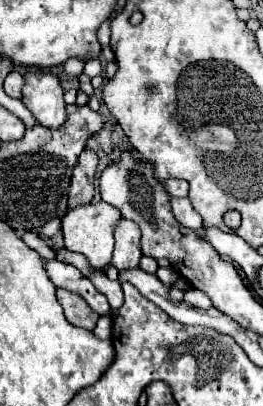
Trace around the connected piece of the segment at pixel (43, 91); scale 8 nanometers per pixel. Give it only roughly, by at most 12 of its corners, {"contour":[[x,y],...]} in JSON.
{"contour":[[27,70],[23,104],[41,126],[67,120],[59,78]]}

